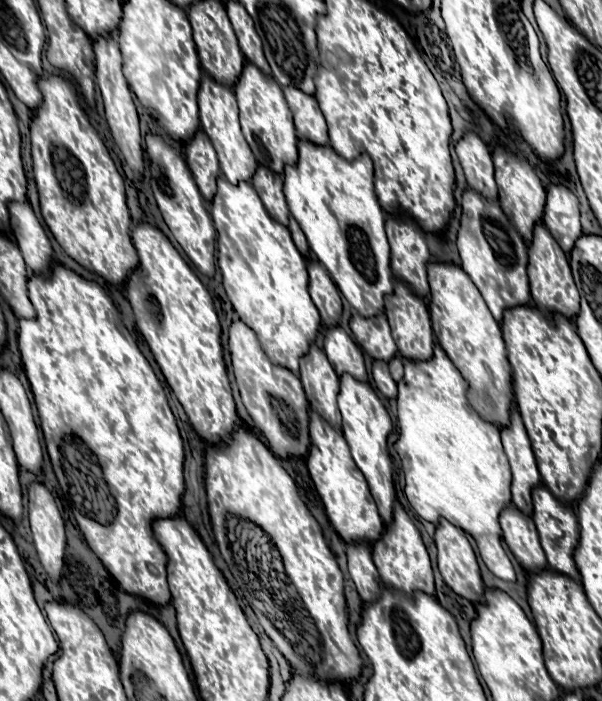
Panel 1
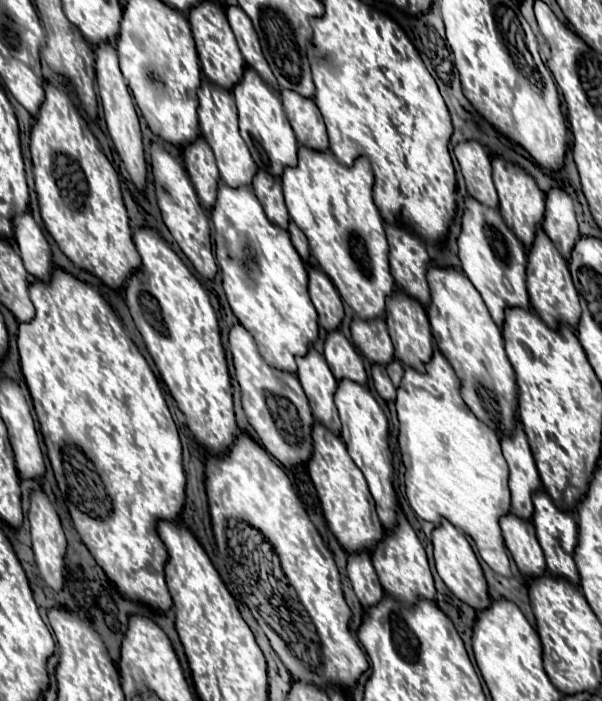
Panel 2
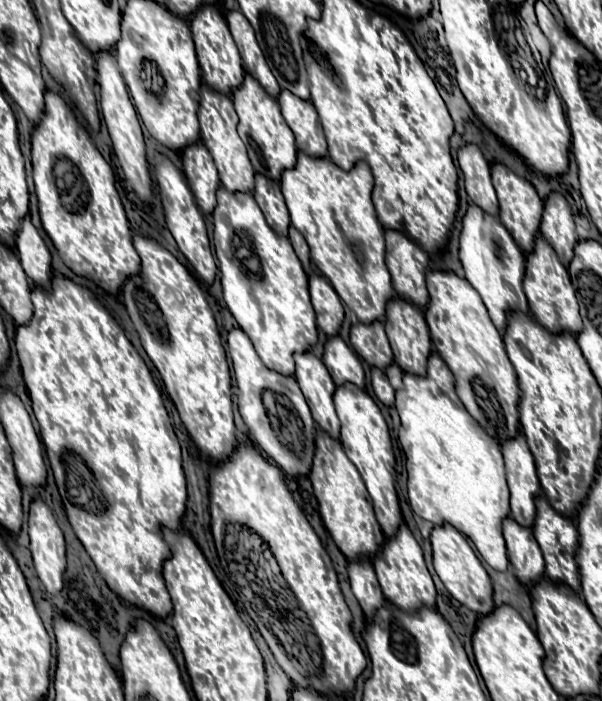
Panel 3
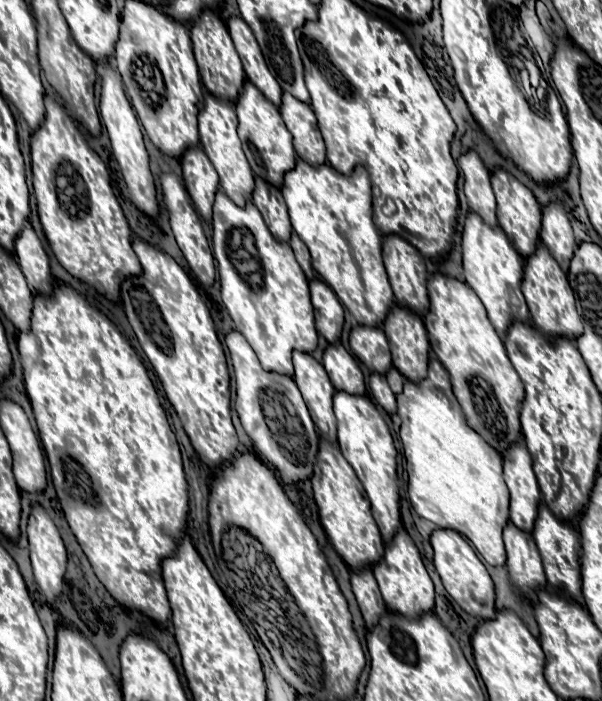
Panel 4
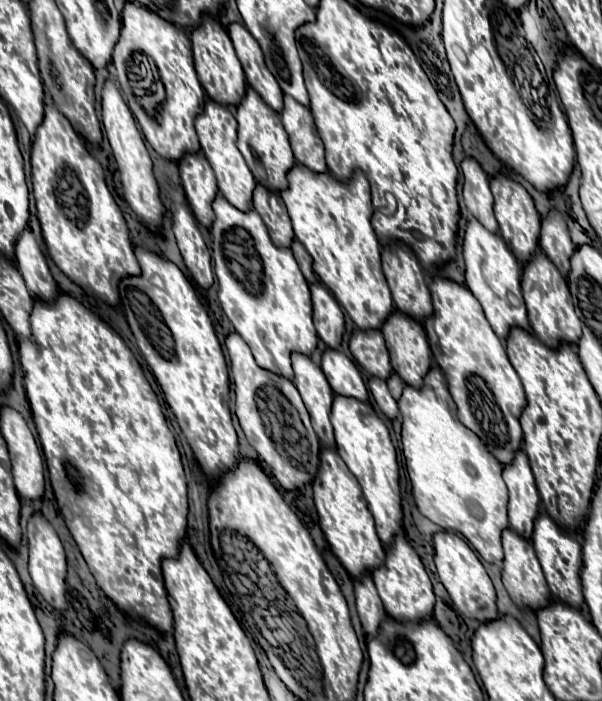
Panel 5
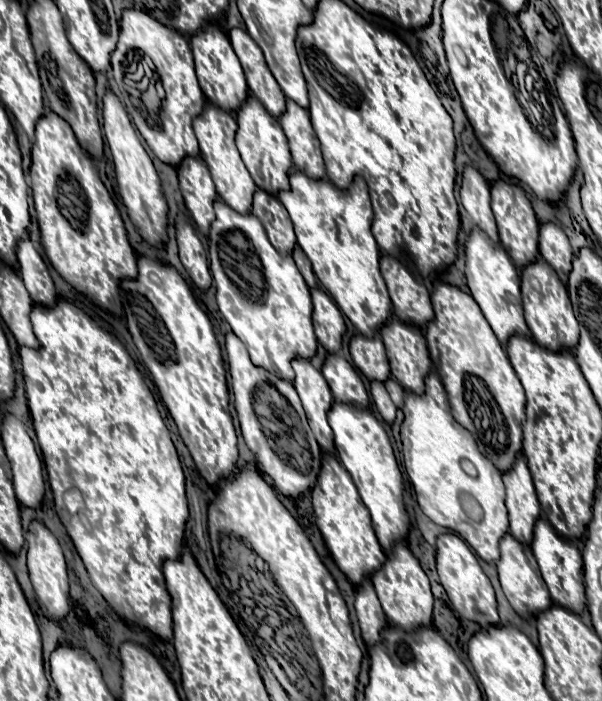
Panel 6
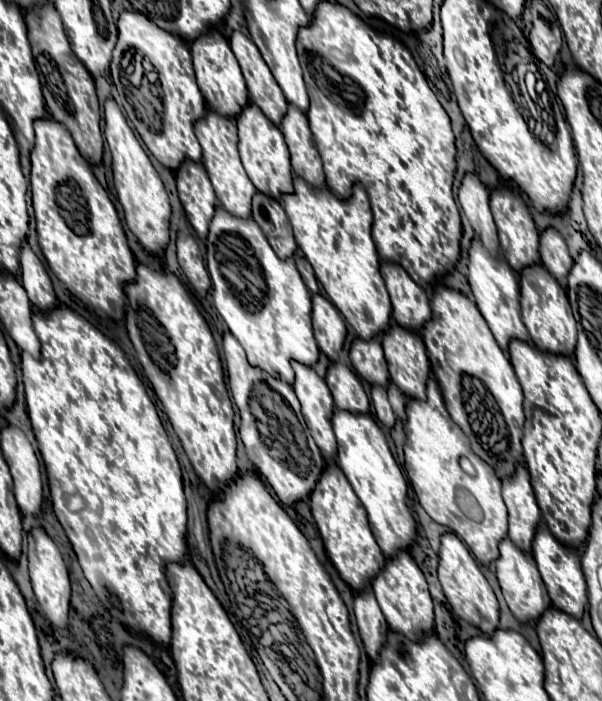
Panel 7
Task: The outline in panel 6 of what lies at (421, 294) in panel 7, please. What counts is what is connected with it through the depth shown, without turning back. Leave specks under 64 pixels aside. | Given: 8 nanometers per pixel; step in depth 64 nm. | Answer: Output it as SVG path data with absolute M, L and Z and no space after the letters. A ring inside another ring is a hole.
M394 256L380 258L380 270L388 284L388 292L394 304L394 314L410 324L424 324L434 318L430 294L410 270Z

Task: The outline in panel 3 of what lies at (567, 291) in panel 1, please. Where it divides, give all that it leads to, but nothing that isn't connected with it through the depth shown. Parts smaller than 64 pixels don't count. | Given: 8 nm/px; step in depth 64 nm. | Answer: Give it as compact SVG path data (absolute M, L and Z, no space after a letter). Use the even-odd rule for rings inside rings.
M542 236L536 238L534 250L526 258L524 292L528 296L530 312L550 332L564 332L564 330L566 332L580 332L582 330L578 298L576 298L576 290L570 282L568 270L562 266L554 248L550 248L550 244L546 244L546 240Z

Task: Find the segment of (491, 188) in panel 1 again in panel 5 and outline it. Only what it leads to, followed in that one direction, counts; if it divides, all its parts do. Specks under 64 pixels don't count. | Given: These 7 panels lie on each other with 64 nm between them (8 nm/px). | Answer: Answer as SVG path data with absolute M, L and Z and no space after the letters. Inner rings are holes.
M464 158L462 164L462 174L466 178L464 182L464 202L466 208L486 226L490 232L498 232L498 222L494 218L494 198L488 186L488 176L480 168L480 164L474 158Z

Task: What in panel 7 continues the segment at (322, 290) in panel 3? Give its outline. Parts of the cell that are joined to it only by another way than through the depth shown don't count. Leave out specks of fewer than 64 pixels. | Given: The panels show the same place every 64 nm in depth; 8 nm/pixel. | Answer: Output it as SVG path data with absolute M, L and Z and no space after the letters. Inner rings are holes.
M314 294L312 304L314 304L312 322L314 322L316 342L330 360L336 360L346 336L346 324L340 312L334 308L334 304L324 296Z

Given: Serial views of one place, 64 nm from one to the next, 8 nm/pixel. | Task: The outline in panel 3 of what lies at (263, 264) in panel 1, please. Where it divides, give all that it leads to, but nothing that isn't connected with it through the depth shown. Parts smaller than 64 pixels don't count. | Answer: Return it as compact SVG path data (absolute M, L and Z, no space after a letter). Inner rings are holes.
M218 190L218 204L212 212L214 220L214 250L218 258L218 268L222 272L224 300L240 324L240 328L250 336L262 362L280 374L294 374L292 354L302 354L310 350L318 340L316 316L308 296L308 276L294 254L294 248L286 236L276 234L264 220L252 192L228 192ZM246 236L256 250L260 260L260 272L250 278L242 262L236 258L234 238Z

